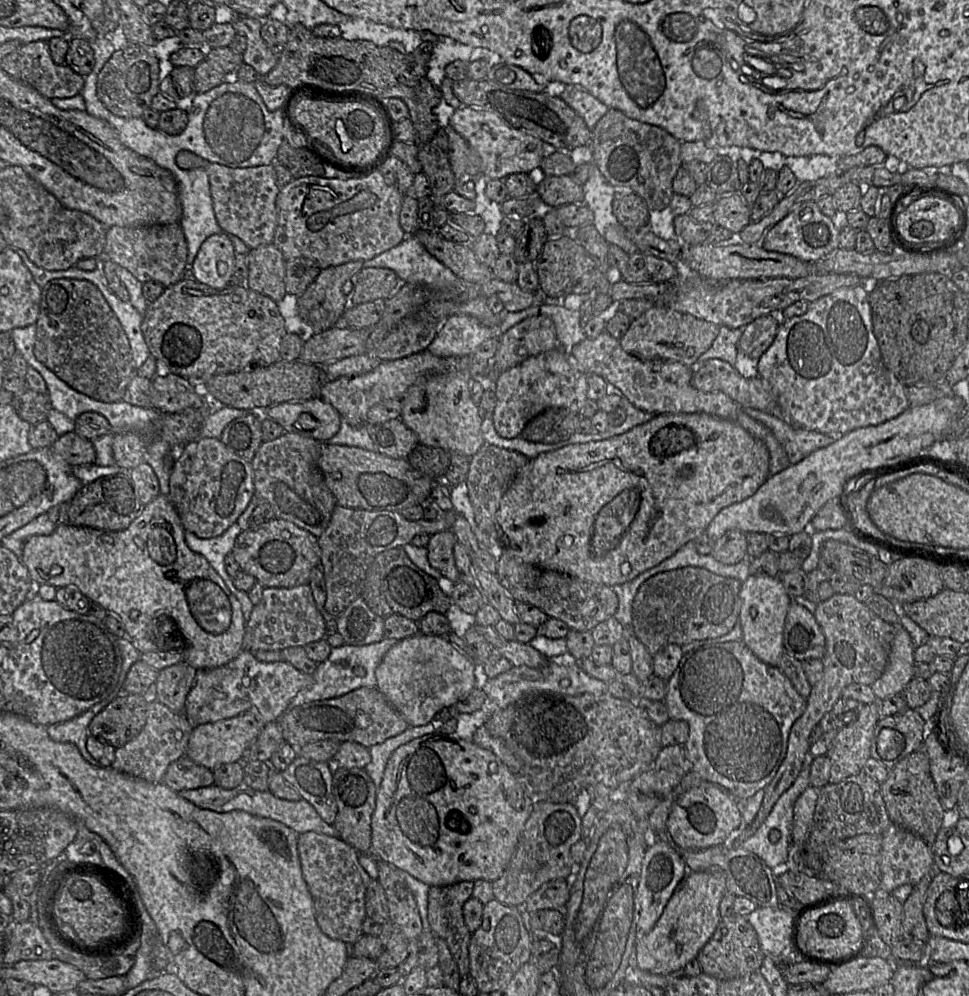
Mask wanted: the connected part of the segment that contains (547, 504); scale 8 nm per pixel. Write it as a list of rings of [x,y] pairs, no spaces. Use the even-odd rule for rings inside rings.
[[[707,413],[658,414],[650,421],[637,425],[624,434],[606,440],[566,445],[529,459],[501,498],[496,513],[497,553],[499,555],[502,550],[525,563],[555,570],[585,581],[610,587],[623,584],[661,563],[687,542],[705,533],[707,526],[721,509],[753,495],[768,478],[769,464],[769,451],[764,442],[753,437],[734,420],[715,417]]]

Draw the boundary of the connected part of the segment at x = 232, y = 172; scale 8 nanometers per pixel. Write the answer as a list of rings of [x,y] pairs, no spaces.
[[[210,163],[208,167],[201,169],[204,169],[208,175],[216,220],[223,232],[240,238],[251,250],[261,245],[273,243],[278,219],[276,198],[280,191],[276,183],[274,166],[231,168]]]

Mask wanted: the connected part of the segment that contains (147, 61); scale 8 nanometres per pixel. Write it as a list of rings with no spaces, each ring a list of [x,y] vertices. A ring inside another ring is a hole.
[[[128,43],[123,50],[115,51],[100,71],[96,93],[102,104],[114,115],[139,118],[151,109],[153,98],[160,93],[159,60],[150,55],[146,45]]]

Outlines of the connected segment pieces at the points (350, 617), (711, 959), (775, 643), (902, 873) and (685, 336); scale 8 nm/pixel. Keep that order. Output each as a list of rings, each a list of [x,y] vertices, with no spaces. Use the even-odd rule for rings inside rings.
[[[359,596],[336,618],[337,632],[346,644],[361,646],[384,638],[384,618],[376,615]]]
[[[739,914],[721,917],[709,941],[697,955],[702,973],[719,980],[731,980],[758,971],[763,962],[758,936],[753,926]]]
[[[753,574],[747,577],[740,590],[741,609],[739,623],[742,641],[762,662],[777,666],[784,651],[783,630],[785,618],[792,601],[778,576]]]
[[[891,824],[882,835],[880,890],[891,893],[902,885],[916,886],[926,875],[934,871],[933,856],[927,844],[913,832]]]
[[[654,306],[639,318],[633,319],[626,334],[619,340],[629,354],[641,359],[666,359],[696,367],[699,357],[712,345],[720,326],[666,307]]]

